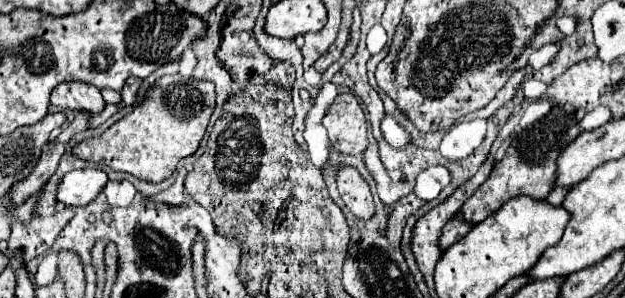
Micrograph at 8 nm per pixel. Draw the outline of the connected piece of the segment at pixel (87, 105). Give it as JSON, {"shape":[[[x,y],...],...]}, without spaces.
{"shape":[[[65,81],[53,89],[51,105],[59,109],[101,113],[105,107],[105,101],[97,87],[91,87],[89,83],[79,83],[79,81]]]}

